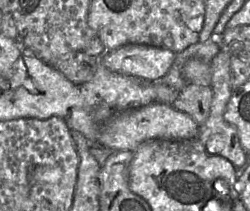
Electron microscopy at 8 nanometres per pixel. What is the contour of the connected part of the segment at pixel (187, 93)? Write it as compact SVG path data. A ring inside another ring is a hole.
M186 83L172 106L189 114L199 126L202 126L209 117L212 100L211 86Z

